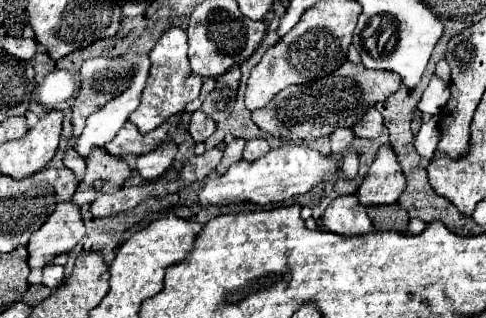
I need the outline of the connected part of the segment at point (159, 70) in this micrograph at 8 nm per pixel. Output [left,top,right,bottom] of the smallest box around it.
[130,28,202,134]

